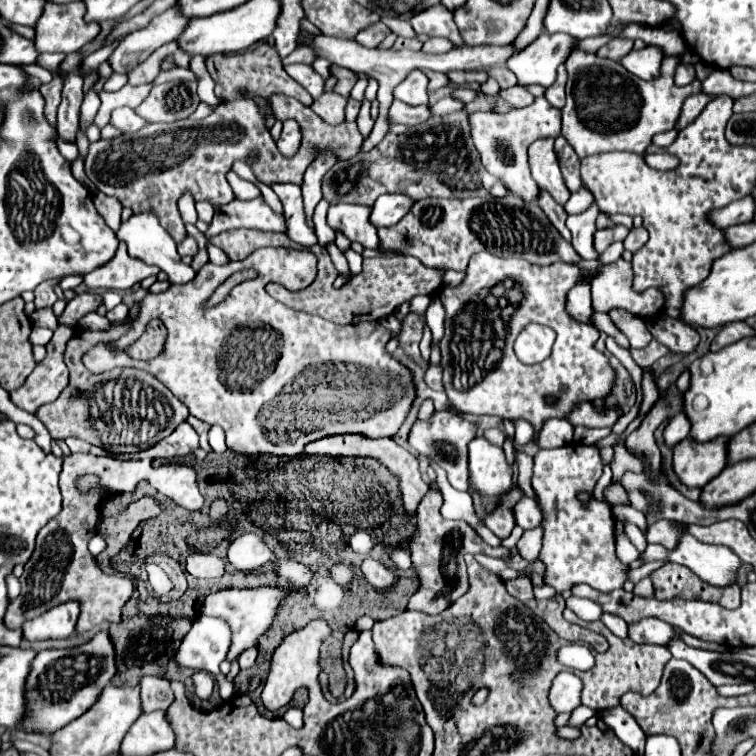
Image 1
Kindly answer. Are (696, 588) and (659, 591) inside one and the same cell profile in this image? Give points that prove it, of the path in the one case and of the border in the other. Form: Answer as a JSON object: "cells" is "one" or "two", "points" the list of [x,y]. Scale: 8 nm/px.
{"cells":"one","points":[[659,593]]}

